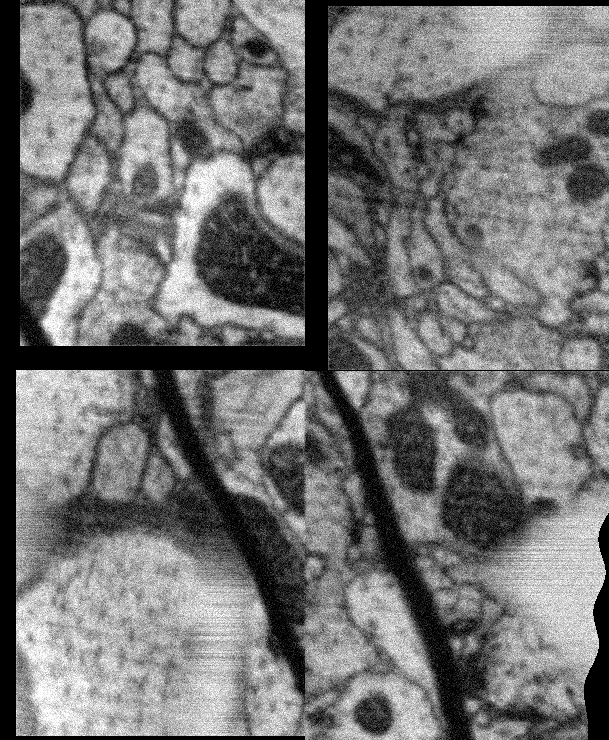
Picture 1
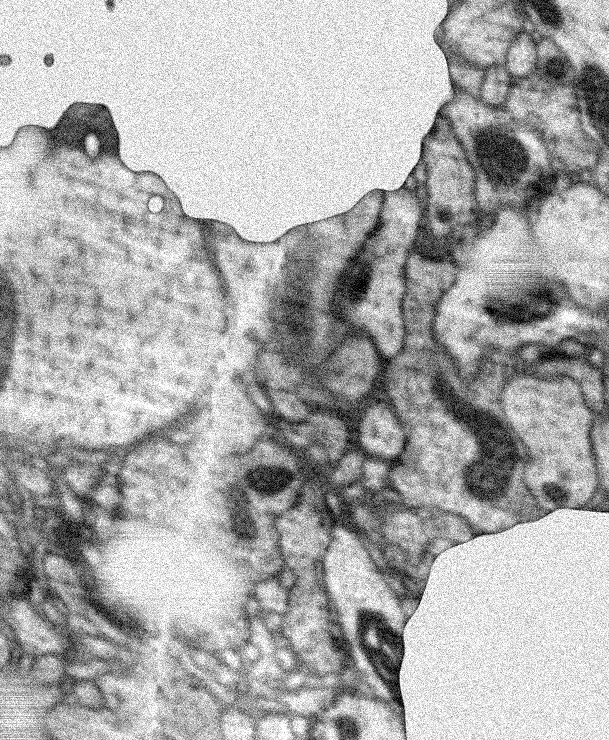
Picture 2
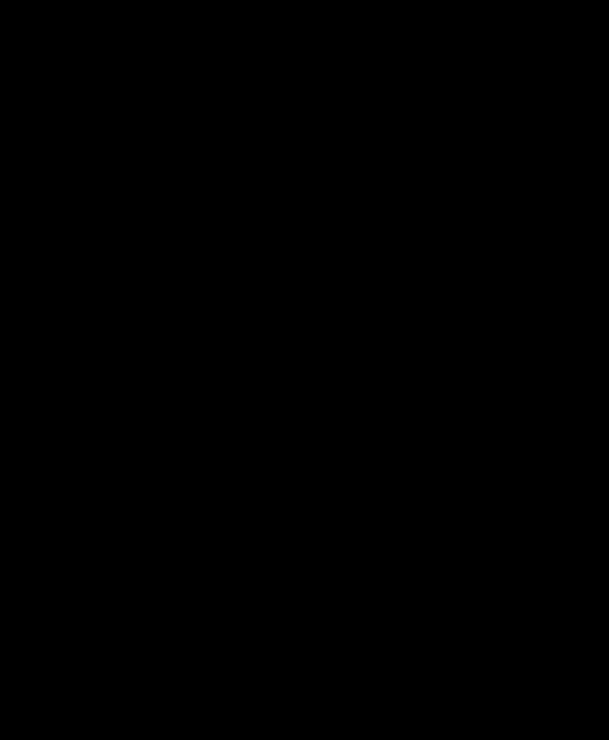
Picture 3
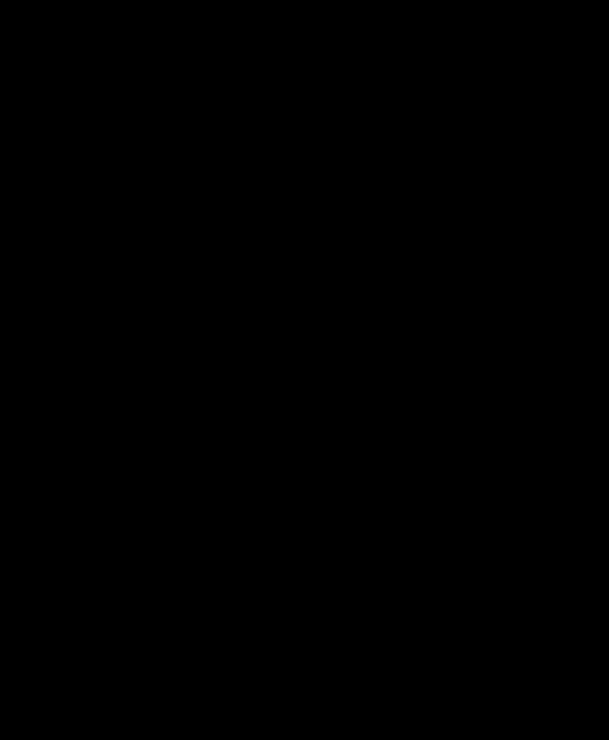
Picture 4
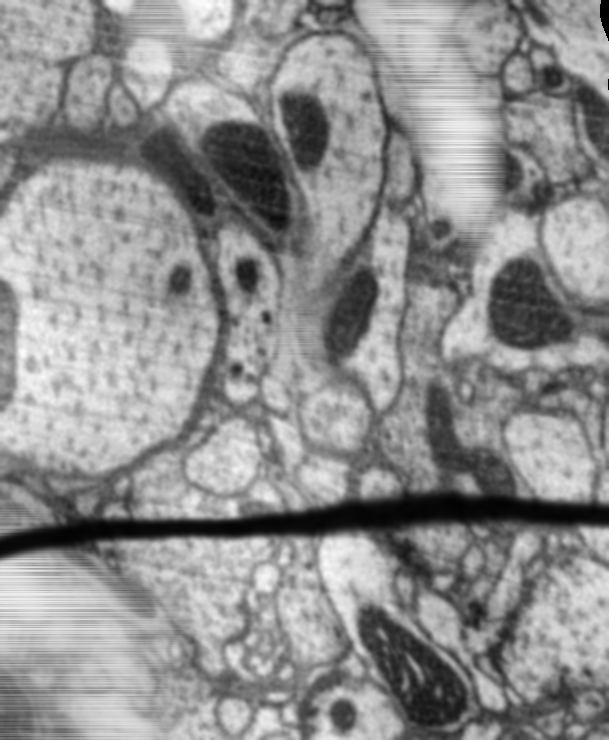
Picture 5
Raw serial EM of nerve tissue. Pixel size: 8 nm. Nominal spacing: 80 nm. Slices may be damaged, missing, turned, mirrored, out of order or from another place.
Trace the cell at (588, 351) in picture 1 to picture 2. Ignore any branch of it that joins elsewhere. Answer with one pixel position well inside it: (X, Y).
(239, 729)

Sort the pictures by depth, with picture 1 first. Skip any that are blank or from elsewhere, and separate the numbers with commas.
1, 5, 2

